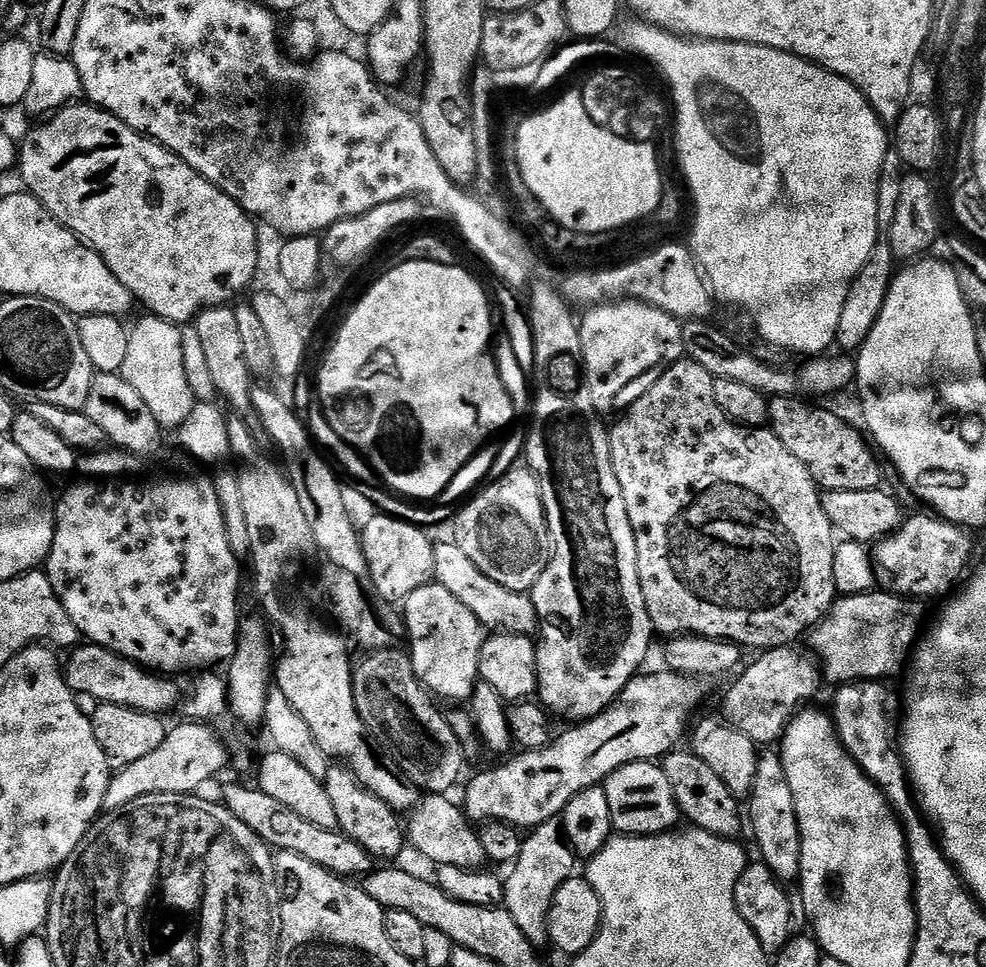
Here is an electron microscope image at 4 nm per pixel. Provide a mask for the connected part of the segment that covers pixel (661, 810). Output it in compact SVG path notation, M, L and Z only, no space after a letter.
M650 760L630 762L614 770L614 774L604 779L602 786L606 790L606 802L610 802L612 827L617 833L625 836L657 836L660 832L673 831L681 823L682 817L676 806L676 799L670 790L670 782L667 781L664 769L659 763Z

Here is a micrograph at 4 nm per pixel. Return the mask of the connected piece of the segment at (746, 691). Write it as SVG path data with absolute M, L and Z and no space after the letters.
M792 646L769 648L757 655L760 657L735 677L736 685L724 696L723 719L746 734L746 738L753 740L757 746L775 745L796 713L815 701L812 699L822 685L822 669L816 657L811 654L803 656L796 650Z

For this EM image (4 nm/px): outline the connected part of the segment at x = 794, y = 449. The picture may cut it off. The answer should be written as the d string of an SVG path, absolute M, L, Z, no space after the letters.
M774 396L769 399L768 424L782 446L786 446L786 450L790 450L790 454L794 454L794 458L798 458L806 470L810 470L821 489L870 490L881 487L881 461L862 432L860 437L859 430L851 428L842 417L824 408L815 408L810 403L795 396Z

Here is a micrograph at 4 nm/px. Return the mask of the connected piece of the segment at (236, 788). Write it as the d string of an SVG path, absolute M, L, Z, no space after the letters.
M228 784L224 788L222 803L230 810L230 814L234 814L234 818L238 818L238 822L250 826L250 830L254 830L254 834L258 834L258 838L262 838L273 850L302 854L306 862L314 862L314 866L322 866L335 876L363 878L373 871L373 856L362 850L362 846L354 842L354 838L339 830L322 830L322 826L306 822L306 818L301 818L294 814L294 810L282 806L282 802L270 798L270 794L266 794L258 786L247 788L244 784Z

